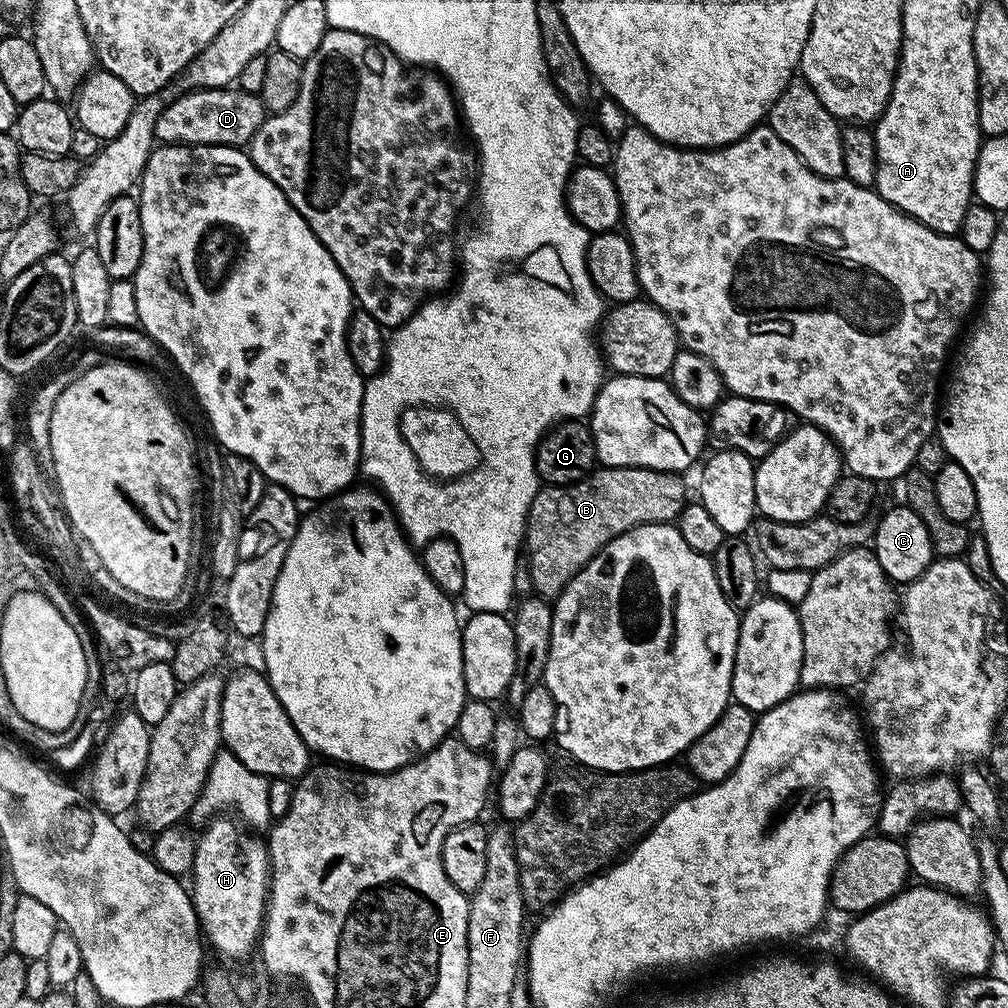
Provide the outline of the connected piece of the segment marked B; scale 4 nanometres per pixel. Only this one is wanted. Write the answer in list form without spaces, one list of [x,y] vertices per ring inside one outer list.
[[[597,467],[577,484],[544,486],[528,508],[523,551],[535,595],[559,596],[586,565],[618,534],[643,524],[675,521],[689,499],[683,475],[649,468]]]

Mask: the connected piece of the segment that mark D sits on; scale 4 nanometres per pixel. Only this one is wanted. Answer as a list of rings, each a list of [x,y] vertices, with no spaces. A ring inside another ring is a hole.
[[[239,87],[202,88],[181,94],[162,110],[156,120],[156,139],[161,145],[190,144],[207,146],[227,144],[229,148],[251,145],[254,134],[266,119],[264,103],[255,92],[242,92]]]

